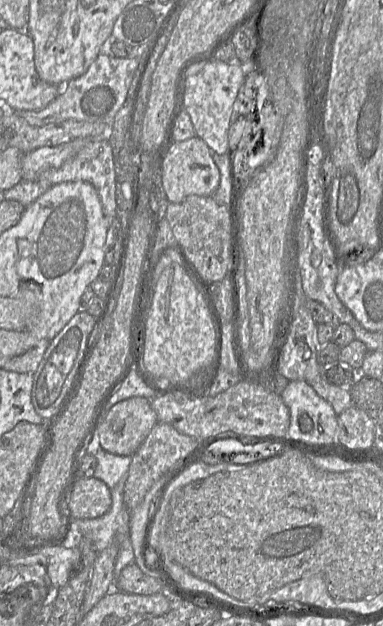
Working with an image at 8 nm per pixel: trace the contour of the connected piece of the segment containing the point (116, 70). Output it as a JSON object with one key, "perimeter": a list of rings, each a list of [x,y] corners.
{"perimeter":[[[146,42],[136,46],[135,57],[119,58],[103,49],[88,70],[81,76],[67,82],[60,87],[60,94],[45,108],[41,110],[16,111],[31,126],[45,126],[66,120],[104,122],[112,125],[116,114],[127,101],[128,91],[134,86],[131,102],[141,84],[141,75],[152,50],[154,42]]]}

